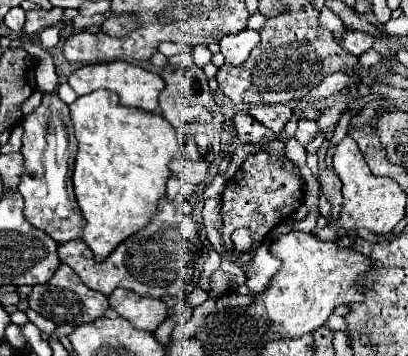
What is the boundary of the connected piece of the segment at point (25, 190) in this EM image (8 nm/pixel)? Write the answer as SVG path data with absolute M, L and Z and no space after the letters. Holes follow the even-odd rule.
M45 93L41 105L23 119L23 169L25 175L19 177L19 193L25 201L25 219L51 235L57 243L71 241L79 237L81 227L75 227L75 223L65 215L65 211L71 207L69 195L67 195L67 171L69 160L75 160L77 152L77 140L73 134L73 123L69 117L69 107L53 93ZM70 134L73 134L75 142L69 142Z

